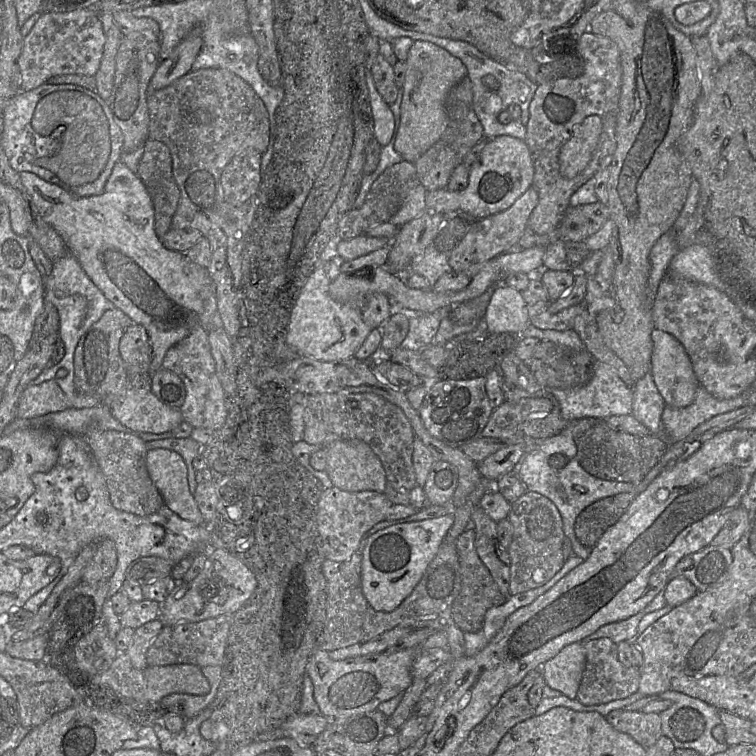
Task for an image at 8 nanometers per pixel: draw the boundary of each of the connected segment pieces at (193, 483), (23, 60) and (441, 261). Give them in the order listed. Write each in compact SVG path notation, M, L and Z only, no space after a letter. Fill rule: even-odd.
M171 437L161 440L153 440L147 442L148 449L154 448L165 448L178 452L186 461L188 467L188 479L191 492L195 493L198 486L196 475L198 470L195 469L193 461L196 456L202 453L205 445L194 440L191 437L182 438L182 437Z
M94 9L41 12L31 30L24 36L23 48L18 61L21 90L34 89L57 75L95 76L104 54L105 42L104 29Z
M433 242L420 256L410 265L410 271L423 276L428 282L429 288L444 274L454 271L449 264L451 252L443 253L434 248Z

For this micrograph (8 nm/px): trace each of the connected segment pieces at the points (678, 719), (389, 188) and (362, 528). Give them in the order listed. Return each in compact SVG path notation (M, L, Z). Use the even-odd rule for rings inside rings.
M685 709L683 713L674 713L674 717L667 723L662 723L663 736L678 742L697 740L702 736L706 727L704 717L693 709Z
M402 161L386 168L372 184L363 205L353 208L341 220L338 228L338 237L351 239L366 234L374 226L389 222L403 205L409 191L420 184L415 163Z
M335 486L326 488L318 505L318 527L325 557L340 563L346 561L359 547L363 535L375 524L387 519L392 505L383 492L348 491Z

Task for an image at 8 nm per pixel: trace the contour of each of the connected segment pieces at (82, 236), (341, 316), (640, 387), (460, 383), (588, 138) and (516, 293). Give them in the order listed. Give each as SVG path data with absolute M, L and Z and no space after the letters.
M121 160L117 161L113 166L111 174L105 184L104 191L101 194L95 196L77 196L69 189L47 182L32 172L21 172L19 175L22 184L31 197L39 215L61 236L67 251L76 257L91 281L98 287L104 296L112 302L114 307L123 311L134 323L139 324L145 328L150 340L150 345L152 347L151 362L148 373L153 375L154 373L158 372L162 368L162 362L168 349L187 337L191 331L200 324L200 317L204 308L204 300L210 295L211 284L213 283L208 269L192 262L186 256L186 254L169 250L164 246L161 239L155 233L154 206L151 196L149 195L144 183L138 177L138 175L132 172Z
M325 262L310 275L291 311L287 342L306 356L334 362L354 357L373 328L363 320L360 309L330 295L332 281L325 271Z
M651 371L635 382L632 415L643 423L650 434L665 437L662 413L665 402L656 386Z
M482 376L469 380L442 380L431 384L417 411L429 433L453 448L481 439L495 410L486 391L486 382L486 376Z
M600 116L589 117L574 127L572 137L559 155L560 172L563 177L573 179L586 168L598 147L602 128Z
M510 285L496 289L482 323L490 334L523 334L531 321L522 292Z

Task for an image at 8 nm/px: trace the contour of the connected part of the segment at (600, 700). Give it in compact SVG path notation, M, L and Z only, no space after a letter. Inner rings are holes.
M607 638L584 643L586 663L577 691L577 698L584 705L605 704L629 697L638 691L641 670L624 666L618 658L617 644Z

